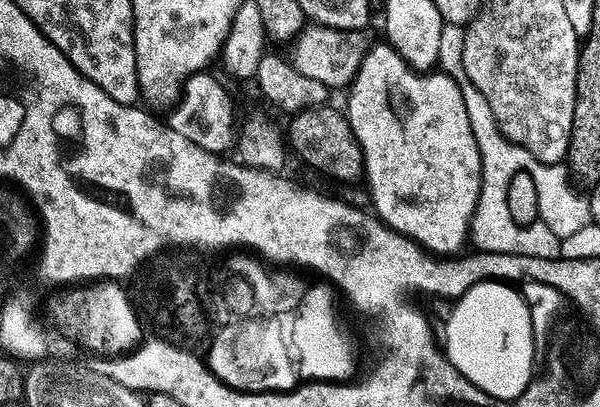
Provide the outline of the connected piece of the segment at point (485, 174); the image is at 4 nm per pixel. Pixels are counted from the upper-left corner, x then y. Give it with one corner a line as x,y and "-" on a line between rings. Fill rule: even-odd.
445,24
439,34
439,54
436,67
446,72
459,86
459,94
463,96
463,107
467,110
467,122
471,124
471,134
475,134
475,146
479,146
481,159
481,189
479,202
473,211
469,223
469,240
478,252
494,252
495,254
515,254
516,256
534,256
555,260
560,257
561,238
556,236
549,226
540,222
536,224
520,224
511,218
511,209
507,206
507,190
519,172
530,172
533,169
533,157
527,149
511,142
499,130
495,122
495,114
491,114
491,106
475,90
475,82
467,78
467,70
463,68
463,38
465,28
453,24
-
525,166
529,166
525,170

